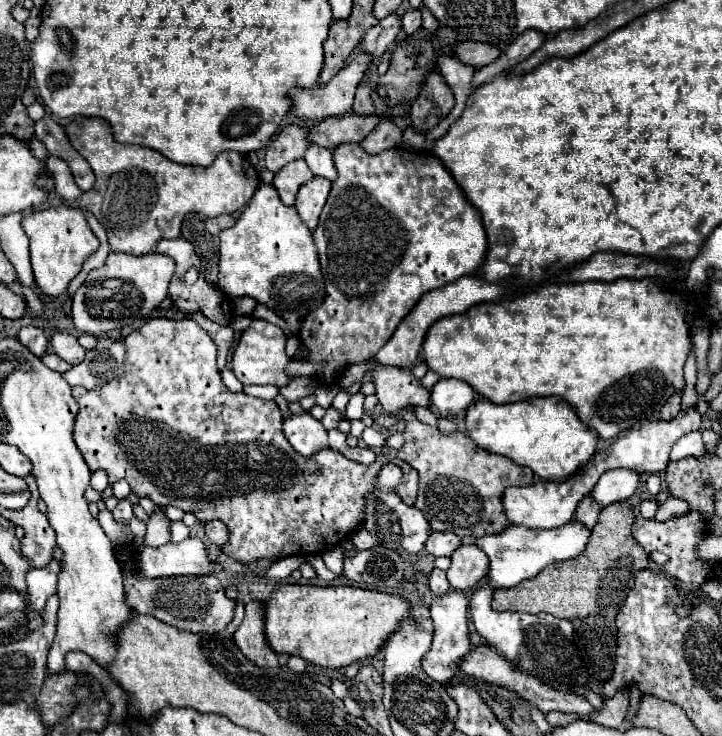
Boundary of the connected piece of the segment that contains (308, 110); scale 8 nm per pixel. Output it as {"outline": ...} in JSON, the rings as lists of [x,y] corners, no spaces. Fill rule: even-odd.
{"outline":[[[355,48],[355,52],[349,56],[347,66],[343,66],[333,78],[331,82],[327,82],[325,86],[315,86],[309,90],[303,88],[293,88],[287,96],[291,96],[291,112],[301,120],[301,122],[313,122],[313,120],[323,120],[323,118],[331,118],[331,116],[345,116],[347,112],[351,112],[353,106],[353,98],[355,98],[355,90],[359,86],[359,80],[363,78],[367,66],[369,66],[371,58],[361,50]]]}

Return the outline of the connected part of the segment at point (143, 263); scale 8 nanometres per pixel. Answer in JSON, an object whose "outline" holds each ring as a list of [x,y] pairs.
{"outline":[[[111,252],[101,268],[89,272],[85,284],[73,298],[71,318],[75,328],[83,334],[103,336],[111,330],[121,330],[125,324],[145,320],[145,316],[155,310],[161,300],[165,300],[173,272],[175,262],[169,256],[157,252],[145,256]]]}

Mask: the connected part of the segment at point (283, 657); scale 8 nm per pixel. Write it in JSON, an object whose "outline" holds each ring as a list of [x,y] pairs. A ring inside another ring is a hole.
{"outline":[[[249,602],[245,606],[245,618],[243,618],[241,626],[235,630],[233,640],[239,646],[239,650],[253,664],[259,664],[259,668],[283,666],[289,660],[287,654],[275,654],[265,642],[263,606],[261,606],[261,602]]]}

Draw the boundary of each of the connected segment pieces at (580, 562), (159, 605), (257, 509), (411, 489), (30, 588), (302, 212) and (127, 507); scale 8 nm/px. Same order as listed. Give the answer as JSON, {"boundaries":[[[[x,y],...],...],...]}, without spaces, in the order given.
{"boundaries":[[[[627,502],[605,506],[591,532],[591,540],[581,556],[567,562],[551,564],[539,576],[517,584],[517,588],[499,588],[499,592],[493,594],[491,606],[497,612],[547,612],[551,616],[571,620],[575,624],[575,644],[579,648],[579,654],[595,674],[587,682],[587,690],[593,692],[599,692],[601,688],[597,684],[605,684],[613,672],[617,638],[615,614],[619,612],[627,592],[631,590],[631,580],[635,572],[645,570],[649,566],[649,556],[631,536],[633,520],[635,514]]],[[[121,542],[115,546],[123,568],[123,586],[127,590],[127,604],[139,614],[151,614],[161,622],[189,632],[221,632],[233,618],[235,600],[225,596],[223,584],[215,576],[169,576],[163,580],[143,580],[139,576],[139,550],[133,542]]],[[[153,318],[149,322],[145,322],[141,328],[137,328],[135,332],[131,332],[125,340],[125,372],[123,376],[109,380],[107,384],[101,384],[93,390],[85,390],[83,386],[75,386],[73,388],[73,398],[79,402],[81,410],[77,414],[75,420],[75,444],[79,448],[79,452],[83,454],[87,466],[91,472],[95,470],[105,470],[109,476],[109,482],[117,482],[127,478],[131,490],[137,496],[149,496],[157,506],[169,506],[175,504],[177,508],[185,510],[185,512],[195,512],[199,522],[209,522],[209,520],[221,520],[227,524],[231,538],[229,538],[229,546],[223,548],[225,554],[233,556],[239,562],[251,562],[257,558],[267,558],[267,560],[279,560],[291,554],[299,554],[299,556],[319,556],[323,552],[327,552],[329,548],[341,546],[341,542],[351,536],[361,522],[365,520],[365,498],[369,494],[375,492],[375,480],[377,474],[381,472],[381,468],[387,464],[389,456],[379,456],[375,464],[365,466],[359,462],[353,462],[349,458],[345,458],[343,454],[339,454],[337,450],[321,450],[317,456],[305,458],[297,454],[297,474],[295,474],[295,450],[291,448],[291,444],[287,442],[285,434],[281,432],[281,410],[273,400],[263,400],[263,398],[253,398],[247,396],[243,392],[229,392],[219,376],[217,364],[215,364],[215,342],[209,338],[209,334],[199,328],[193,320],[183,318],[183,320],[167,320],[167,318]]],[[[393,458],[393,462],[403,470],[403,478],[397,484],[395,492],[407,506],[413,506],[415,504],[415,496],[417,496],[417,472],[407,462],[403,462],[399,458]]],[[[53,559],[47,566],[40,569],[32,568],[27,572],[27,576],[25,576],[25,580],[27,580],[27,610],[25,610],[27,620],[25,622],[29,622],[33,614],[35,616],[41,614],[47,598],[51,594],[55,594],[57,574],[61,570],[59,566],[61,566],[61,562]]],[[[313,178],[299,188],[295,210],[297,210],[299,218],[307,224],[309,230],[317,228],[319,214],[329,196],[329,190],[331,190],[331,182],[325,178]]],[[[121,500],[115,510],[111,512],[115,522],[121,522],[121,524],[129,523],[131,516],[133,516],[133,510],[131,510],[131,502],[129,500]]]]}

